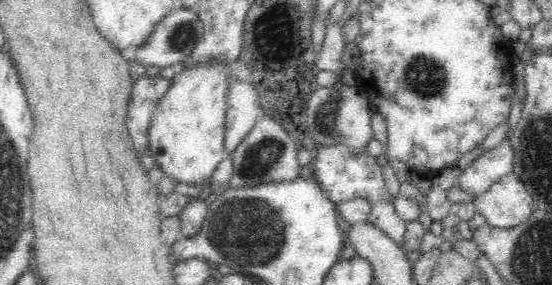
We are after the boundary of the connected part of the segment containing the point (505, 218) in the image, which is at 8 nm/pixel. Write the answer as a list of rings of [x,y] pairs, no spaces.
[[[511,172],[493,183],[484,193],[473,200],[478,214],[483,216],[490,227],[512,228],[527,221],[536,207],[532,207],[532,199],[525,185]]]

